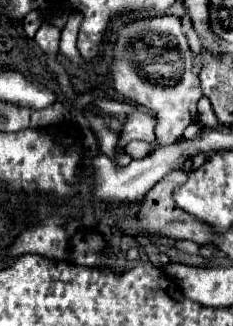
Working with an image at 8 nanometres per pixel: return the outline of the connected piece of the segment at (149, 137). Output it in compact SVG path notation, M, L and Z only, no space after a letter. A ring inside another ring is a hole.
M138 110L134 114L130 114L126 118L125 123L119 132L119 140L116 150L124 150L125 145L131 140L146 140L152 142L154 140L154 128L156 128L156 120L150 112L146 110Z

